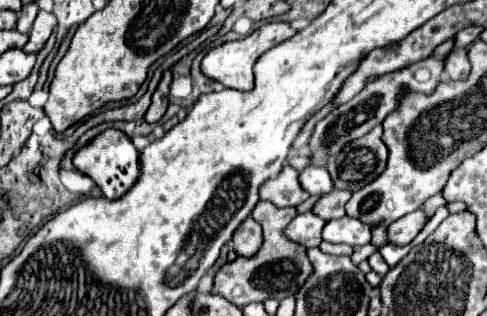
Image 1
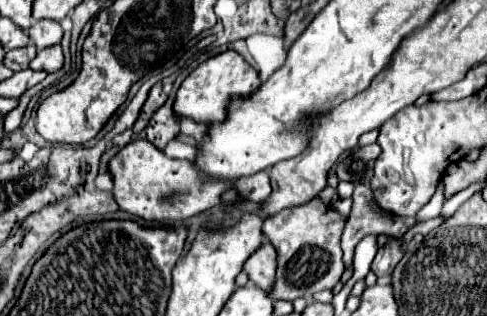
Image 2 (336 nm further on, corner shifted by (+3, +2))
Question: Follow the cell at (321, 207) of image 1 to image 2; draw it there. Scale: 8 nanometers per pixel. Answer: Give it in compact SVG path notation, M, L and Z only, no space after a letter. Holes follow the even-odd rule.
M367 184L355 186L353 192L353 206L347 218L341 248L343 248L343 262L349 266L353 262L353 248L355 244L367 234L389 234L389 236L403 236L407 228L415 224L415 218L397 218L393 214L385 214L373 206L373 194Z

